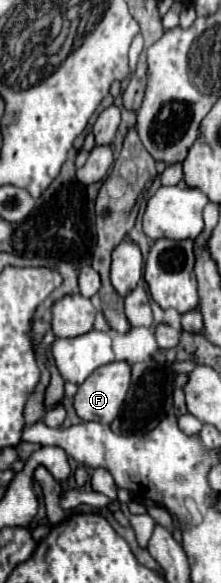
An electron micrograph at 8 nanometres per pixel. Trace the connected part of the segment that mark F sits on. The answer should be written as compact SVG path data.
M114 361L98 367L74 395L74 409L82 421L112 423L120 416L130 387L130 365Z

